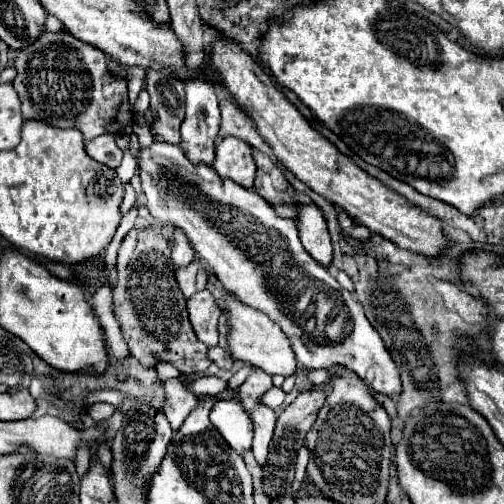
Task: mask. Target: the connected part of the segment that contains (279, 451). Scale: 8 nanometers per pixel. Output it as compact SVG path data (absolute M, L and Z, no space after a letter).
M312 387L308 391L302 391L278 417L276 421L276 429L274 429L274 439L270 445L270 455L268 455L268 463L264 467L264 481L266 481L266 493L270 495L270 491L280 491L280 487L284 483L290 483L294 479L294 461L296 461L296 453L298 449L304 445L304 437L308 433L308 429L314 425L318 411L322 409L326 401L326 391L324 387Z

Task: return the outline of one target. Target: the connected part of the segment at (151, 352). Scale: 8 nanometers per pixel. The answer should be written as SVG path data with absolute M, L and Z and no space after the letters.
M130 229L118 251L118 287L114 289L114 313L120 323L130 355L146 367L166 361L186 375L210 367L208 347L198 341L186 311L184 295L176 285L176 267L172 265L170 245L158 229Z

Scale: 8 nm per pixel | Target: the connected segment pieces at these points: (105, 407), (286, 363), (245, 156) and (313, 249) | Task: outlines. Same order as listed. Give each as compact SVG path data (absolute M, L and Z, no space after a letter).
M94 403L88 408L88 414L96 422L105 422L107 421L115 411L115 406L108 403Z
M224 295L222 303L224 303L224 311L228 313L228 319L230 319L228 345L230 345L232 357L248 361L254 367L258 367L270 375L290 377L290 375L298 373L298 363L296 363L294 349L290 345L290 339L286 333L282 333L282 329L276 321L272 321L266 313L252 309L252 307L240 303L238 299L230 297L230 295Z
M226 137L216 145L216 159L212 167L220 177L232 179L246 189L252 187L256 177L252 147L238 137Z
M298 203L298 215L294 217L294 223L300 233L300 241L304 249L312 255L314 261L320 261L320 265L330 267L332 263L332 243L326 229L324 215L320 209L312 203Z

